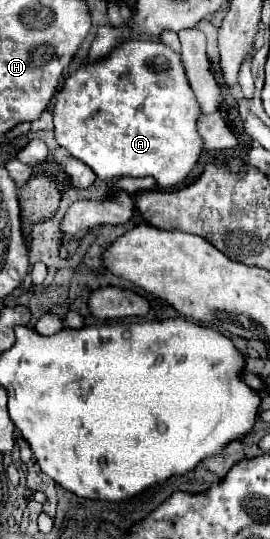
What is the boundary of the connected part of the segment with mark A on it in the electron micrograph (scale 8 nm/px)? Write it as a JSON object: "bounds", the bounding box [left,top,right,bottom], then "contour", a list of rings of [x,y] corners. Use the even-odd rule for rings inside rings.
{"bounds":[54,38,202,188],"contour":[[[130,38],[120,42],[106,58],[94,62],[84,60],[66,76],[62,90],[56,94],[54,136],[72,158],[90,166],[100,180],[112,182],[122,176],[152,176],[158,186],[170,188],[184,182],[202,154],[202,138],[196,130],[198,116],[200,106],[190,90],[180,56],[162,42]]]}

